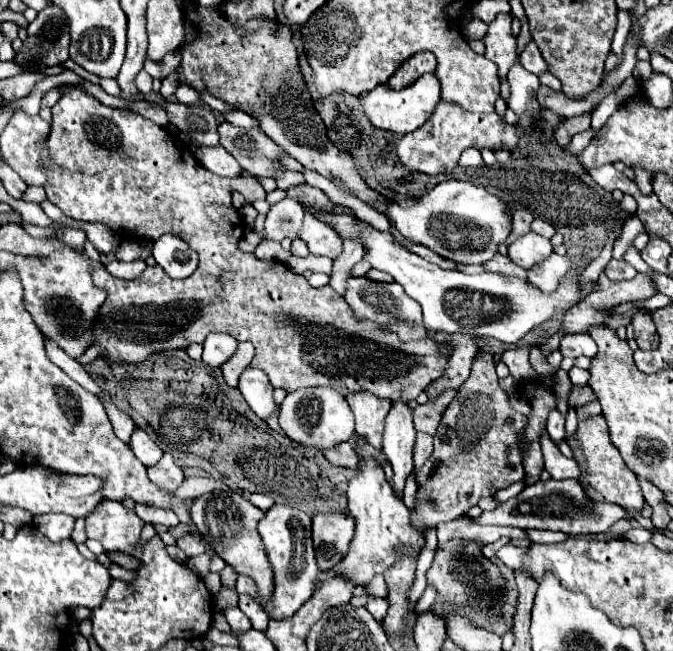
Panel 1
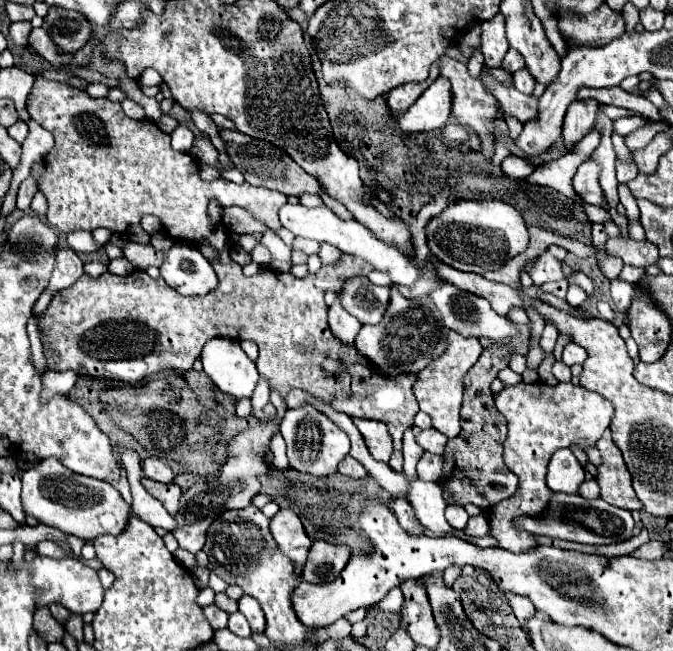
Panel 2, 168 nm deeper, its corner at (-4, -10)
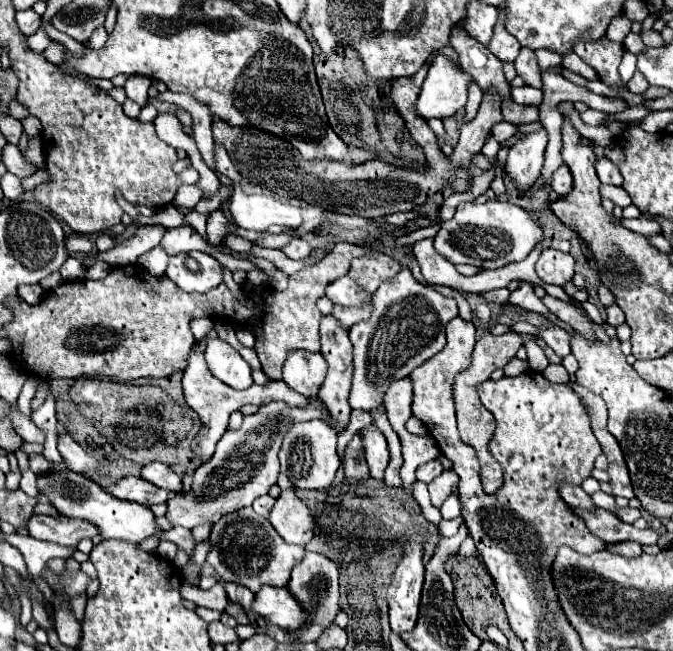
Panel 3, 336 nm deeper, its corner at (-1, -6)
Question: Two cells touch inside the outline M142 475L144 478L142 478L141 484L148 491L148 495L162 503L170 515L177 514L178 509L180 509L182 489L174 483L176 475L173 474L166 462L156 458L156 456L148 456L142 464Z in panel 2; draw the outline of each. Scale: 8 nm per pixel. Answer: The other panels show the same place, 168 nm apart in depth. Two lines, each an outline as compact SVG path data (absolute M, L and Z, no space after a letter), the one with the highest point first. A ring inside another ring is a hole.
M148 456L142 464L142 475L158 483L172 483L175 480L173 471L169 468L164 460L156 456Z
M147 477L142 478L141 484L148 491L148 495L162 503L170 515L174 516L180 509L182 489L176 483L158 483Z

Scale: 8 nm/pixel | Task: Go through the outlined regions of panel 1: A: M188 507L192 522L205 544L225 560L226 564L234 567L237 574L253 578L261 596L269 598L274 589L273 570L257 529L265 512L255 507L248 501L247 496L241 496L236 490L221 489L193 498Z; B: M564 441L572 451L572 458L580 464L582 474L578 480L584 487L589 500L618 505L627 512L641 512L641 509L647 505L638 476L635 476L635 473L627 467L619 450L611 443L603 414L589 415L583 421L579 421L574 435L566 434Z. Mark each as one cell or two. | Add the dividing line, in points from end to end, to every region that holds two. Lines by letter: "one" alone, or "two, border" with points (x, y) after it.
A: one
B: one

